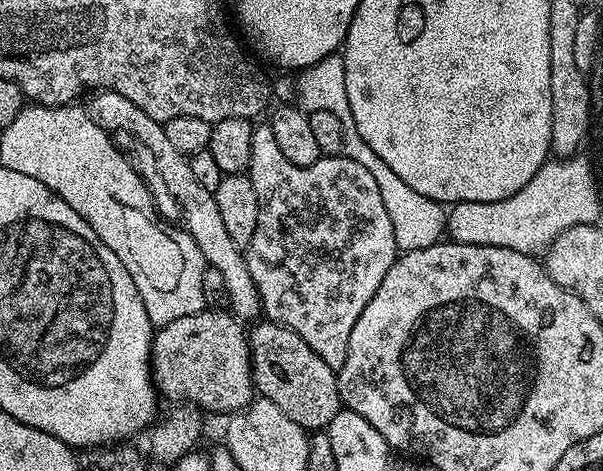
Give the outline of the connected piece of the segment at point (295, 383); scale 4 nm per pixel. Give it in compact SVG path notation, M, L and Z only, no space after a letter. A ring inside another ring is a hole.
M269 319L259 320L248 329L250 352L254 367L254 387L267 397L292 423L307 431L325 430L343 408L338 394L338 375L328 367L296 331ZM262 321L262 322L261 322ZM259 324L259 325L258 325Z

